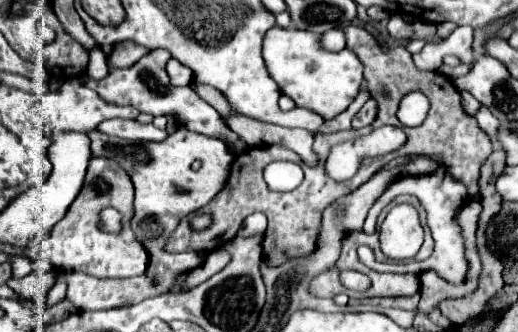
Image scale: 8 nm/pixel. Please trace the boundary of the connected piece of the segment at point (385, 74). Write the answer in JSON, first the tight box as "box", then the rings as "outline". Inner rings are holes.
{"box":[344,25,494,197],"outline":[[[348,25],[344,29],[344,33],[348,39],[348,47],[352,47],[354,53],[358,55],[358,59],[364,63],[364,79],[366,79],[366,87],[370,89],[370,95],[378,97],[378,117],[368,127],[368,131],[390,123],[390,125],[402,127],[402,131],[408,135],[406,143],[398,151],[392,151],[386,157],[386,161],[406,155],[406,153],[438,153],[438,155],[446,157],[446,169],[450,169],[450,173],[454,173],[454,177],[458,177],[460,181],[466,181],[466,185],[470,185],[470,197],[478,197],[480,169],[482,169],[484,161],[488,159],[488,155],[494,151],[494,147],[492,147],[490,137],[486,137],[486,133],[482,133],[482,129],[478,129],[476,119],[470,117],[462,109],[460,93],[450,83],[450,79],[436,71],[418,69],[412,61],[412,55],[404,47],[396,47],[396,49],[382,53],[382,47],[378,45],[378,41],[362,27]],[[410,91],[422,91],[432,103],[426,121],[420,127],[412,127],[412,129],[404,127],[396,117],[400,99]]]}

